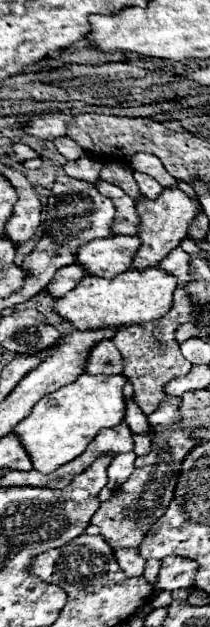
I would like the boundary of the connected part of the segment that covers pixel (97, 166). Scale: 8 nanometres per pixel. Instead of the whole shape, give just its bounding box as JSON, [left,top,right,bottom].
[64,156,106,184]

